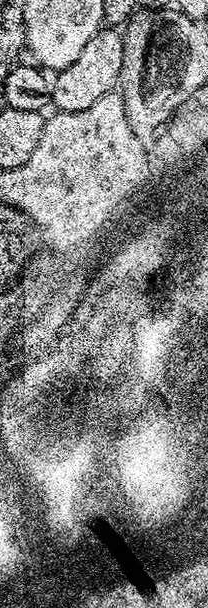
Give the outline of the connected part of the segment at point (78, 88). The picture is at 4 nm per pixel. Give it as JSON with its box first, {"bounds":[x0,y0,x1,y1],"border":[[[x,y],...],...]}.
{"bounds":[52,27,127,113],"border":[[[102,27],[83,47],[79,53],[79,59],[71,63],[66,69],[60,70],[52,78],[54,110],[66,113],[67,111],[87,111],[87,107],[95,107],[103,98],[110,96],[113,89],[121,81],[121,72],[127,69],[125,60],[125,39],[116,28]]]}

